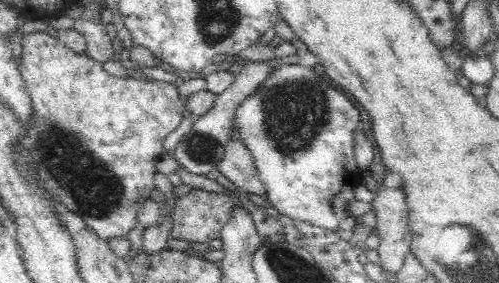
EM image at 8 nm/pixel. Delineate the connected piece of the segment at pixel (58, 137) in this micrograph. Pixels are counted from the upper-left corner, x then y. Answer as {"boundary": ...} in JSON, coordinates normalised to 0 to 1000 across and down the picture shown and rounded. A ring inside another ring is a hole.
{"boundary":[[[72,110],[44,120],[44,180],[40,191],[38,251],[48,283],[48,307],[62,350],[62,396],[58,435],[48,452],[48,481],[42,512],[60,541],[60,562],[66,569],[68,594],[76,601],[76,622],[82,625],[82,650],[94,671],[108,707],[130,728],[134,742],[158,760],[206,848],[220,852],[224,862],[230,834],[251,834],[255,820],[271,799],[275,784],[275,749],[287,731],[287,717],[299,703],[299,678],[311,664],[309,618],[313,615],[315,555],[329,534],[329,502],[339,470],[347,466],[367,403],[367,367],[359,353],[355,307],[323,290],[287,290],[265,276],[246,283],[218,265],[206,244],[200,219],[188,216],[174,191],[158,191],[126,155],[114,131],[100,124],[94,110]]]}

